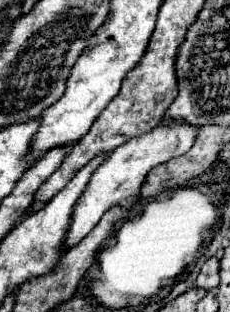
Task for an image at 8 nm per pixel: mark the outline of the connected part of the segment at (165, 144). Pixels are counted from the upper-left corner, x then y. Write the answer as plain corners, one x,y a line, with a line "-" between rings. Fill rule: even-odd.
173,123
169,127
157,125
147,135
141,135
141,137
135,137
135,139
127,141
123,147
117,147
111,155
107,155
105,161
91,175
83,195
79,197
79,201
73,207
71,223
69,223
69,231
65,235
63,251
75,247
99,223
103,213
107,213
109,209
113,209
113,207
131,209
135,199
139,197
139,189
141,189
147,173
153,167
157,167
161,163
167,163
169,159
187,153
191,149
191,145
195,143
197,131
199,131
199,127
187,127
187,123
183,123
183,125

